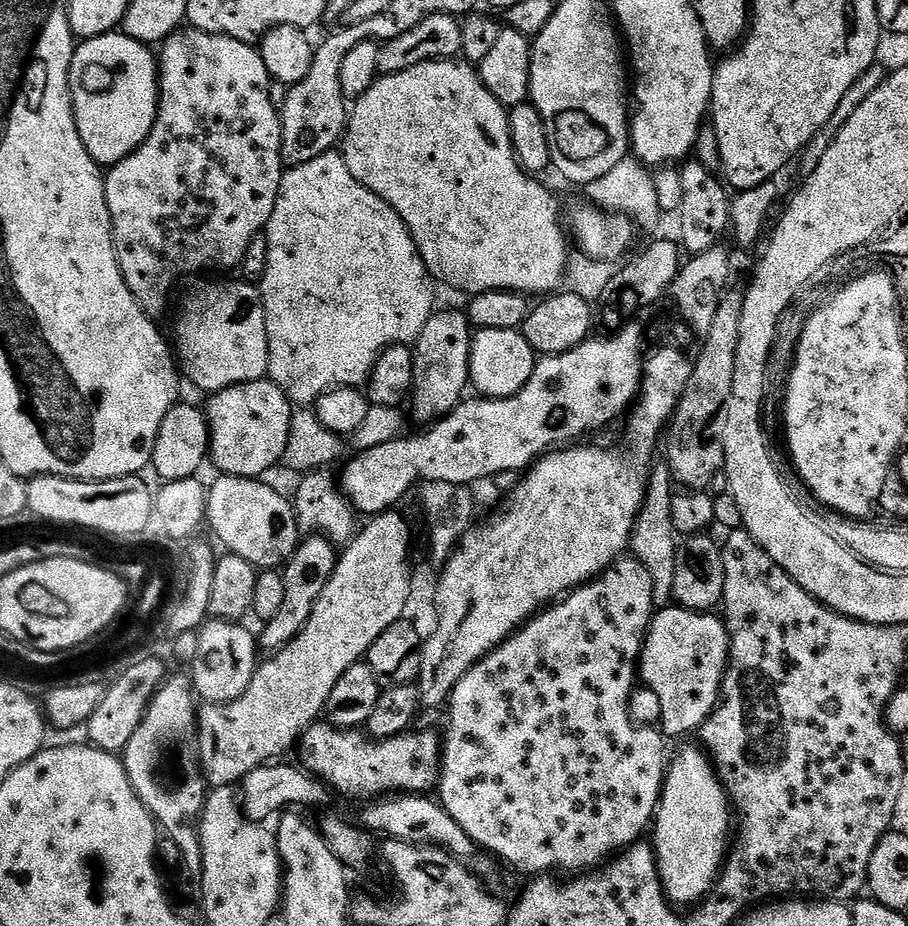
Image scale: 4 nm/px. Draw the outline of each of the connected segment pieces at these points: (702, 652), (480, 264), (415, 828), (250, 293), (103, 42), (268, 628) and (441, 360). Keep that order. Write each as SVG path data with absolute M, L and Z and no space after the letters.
M679 606L659 609L653 615L652 627L640 652L638 676L643 683L644 680L648 683L660 703L665 737L699 733L700 727L710 719L722 699L724 672L728 669L731 649L728 628L719 615L692 612Z
M456 58L422 62L398 74L381 75L376 83L370 86L370 90L366 90L366 94L362 94L360 99L351 105L348 127L342 137L342 155L346 166L350 166L350 174L354 174L354 178L358 178L358 182L362 182L366 190L378 194L378 198L386 201L400 215L402 222L410 230L422 254L422 262L426 262L433 281L441 285L449 284L460 292L468 292L467 294L481 292L552 294L565 283L565 272L570 259L568 240L564 237L563 226L560 225L560 204L556 201L555 194L546 185L539 184L536 181L539 179L535 175L525 172L518 162L514 142L510 138L508 114L509 109L503 108L498 98L494 98L494 94L486 90L479 71L473 65Z
M392 794L387 798L377 799L375 802L368 802L363 805L360 812L359 827L369 833L377 834L381 832L381 837L401 840L407 844L419 844L421 846L435 845L446 852L452 853L457 858L468 858L478 852L478 846L450 818L450 814L435 799L429 798L424 794Z
M224 280L221 284L208 284L205 288L200 288L188 301L184 304L184 309L180 312L180 321L176 324L176 344L174 340L174 352L178 357L179 367L182 369L183 375L196 388L201 388L204 394L221 392L230 386L238 386L246 382L254 382L255 380L263 380L268 374L268 335L266 334L266 314L264 313L264 303L260 297L259 287L255 283L240 280Z
M120 30L77 43L68 84L72 88L72 109L76 115L78 134L90 158L94 158L97 164L111 166L122 162L134 154L142 142L146 142L160 105L160 66L157 53L149 45L125 36Z
M308 534L301 539L296 547L296 553L288 559L282 569L286 582L286 598L282 601L278 614L263 625L258 632L258 644L265 653L280 652L306 626L318 598L322 598L322 590L326 590L326 582L330 582L330 574L334 574L338 559L337 545L327 537L317 534Z
M433 311L415 342L412 354L414 395L410 403L417 418L427 422L435 422L455 410L465 399L464 391L470 388L468 367L474 329L463 311L440 311Z

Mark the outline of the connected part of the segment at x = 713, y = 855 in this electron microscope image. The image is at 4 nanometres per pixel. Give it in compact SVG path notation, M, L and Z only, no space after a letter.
M695 747L682 749L673 760L671 757L666 768L664 790L660 794L660 807L654 817L653 836L650 836L664 895L676 906L699 905L715 888L734 832L734 809L728 791L724 789L707 751Z

